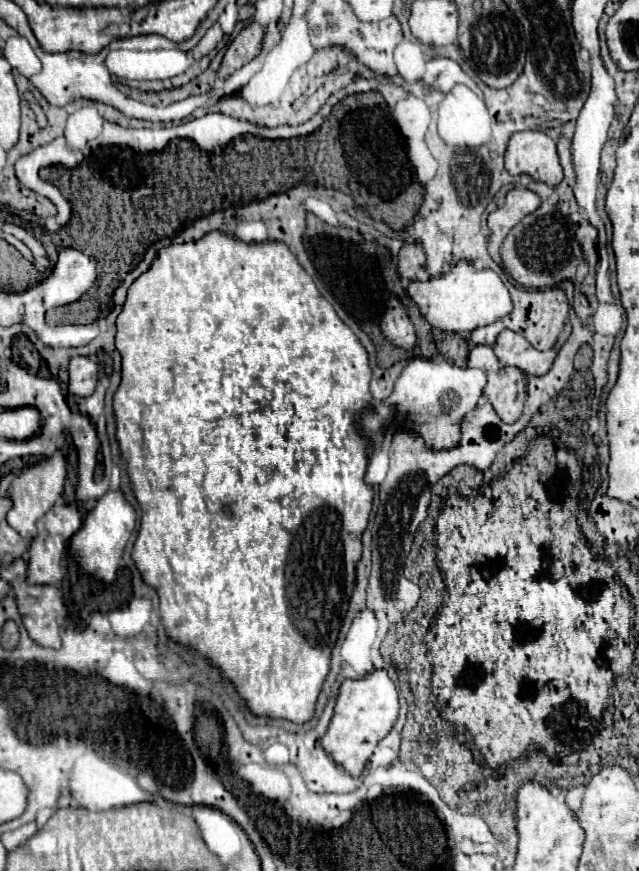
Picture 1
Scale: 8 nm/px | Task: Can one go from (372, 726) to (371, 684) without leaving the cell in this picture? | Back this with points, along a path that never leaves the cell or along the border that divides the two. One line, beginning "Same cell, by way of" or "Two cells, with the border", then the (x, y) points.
Same cell, by way of (371, 705)

